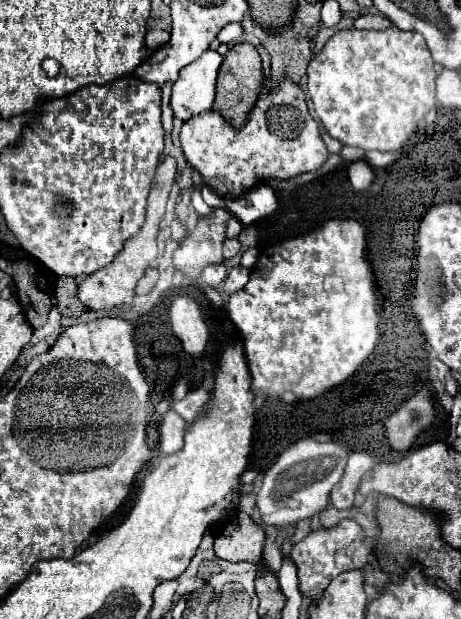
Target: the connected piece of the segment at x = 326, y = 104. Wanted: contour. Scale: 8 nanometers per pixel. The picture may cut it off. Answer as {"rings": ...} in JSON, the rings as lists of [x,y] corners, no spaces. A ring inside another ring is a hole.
{"rings":[[[397,26],[387,30],[341,30],[337,32],[317,54],[309,68],[309,96],[315,106],[315,114],[327,128],[327,132],[345,146],[357,146],[363,150],[401,150],[409,136],[417,130],[417,124],[425,114],[437,106],[435,100],[435,70],[429,50],[421,34],[401,32]]]}

